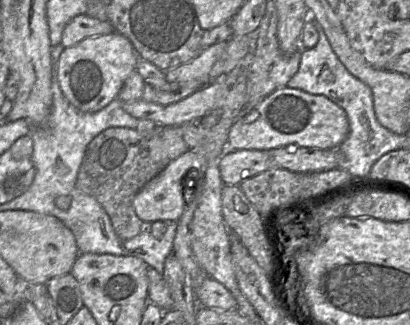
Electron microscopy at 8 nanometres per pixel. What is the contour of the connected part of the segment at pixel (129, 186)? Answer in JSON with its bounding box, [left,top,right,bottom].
[76,126,189,240]

